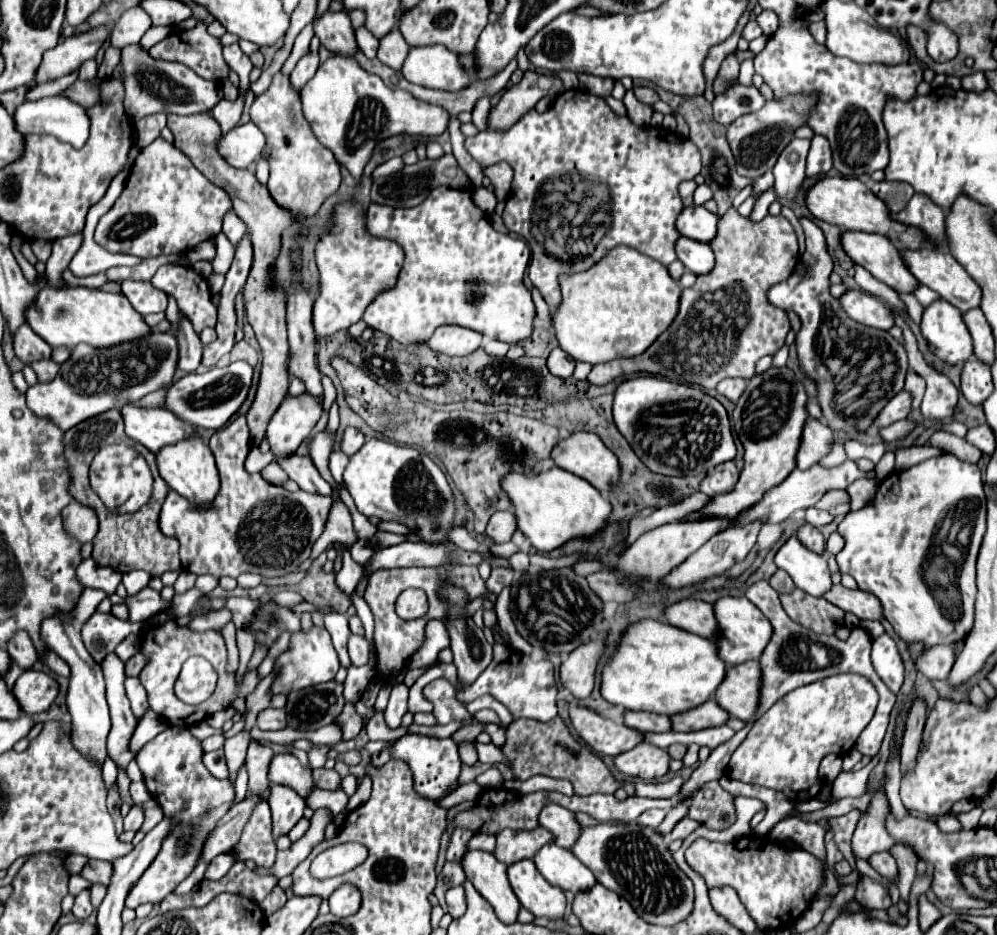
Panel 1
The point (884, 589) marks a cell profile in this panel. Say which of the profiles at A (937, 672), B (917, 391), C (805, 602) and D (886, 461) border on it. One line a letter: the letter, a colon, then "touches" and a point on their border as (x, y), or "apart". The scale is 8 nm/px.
A: touches (930, 648)
B: apart
C: apart
D: touches (885, 477)

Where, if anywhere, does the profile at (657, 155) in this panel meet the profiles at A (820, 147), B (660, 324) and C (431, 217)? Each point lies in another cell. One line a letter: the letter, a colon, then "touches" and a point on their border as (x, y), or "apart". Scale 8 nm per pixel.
A: apart
B: touches (599, 261)
C: touches (529, 251)

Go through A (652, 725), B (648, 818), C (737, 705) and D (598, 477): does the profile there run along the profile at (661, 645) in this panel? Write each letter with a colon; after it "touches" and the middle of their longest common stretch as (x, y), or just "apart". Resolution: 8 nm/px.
A: touches (648, 711)
B: apart
C: touches (722, 682)
D: apart

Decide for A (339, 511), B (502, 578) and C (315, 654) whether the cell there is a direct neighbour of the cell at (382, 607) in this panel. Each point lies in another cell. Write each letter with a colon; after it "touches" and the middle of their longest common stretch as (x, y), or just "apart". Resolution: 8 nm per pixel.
A: apart
B: touches (487, 589)
C: apart

